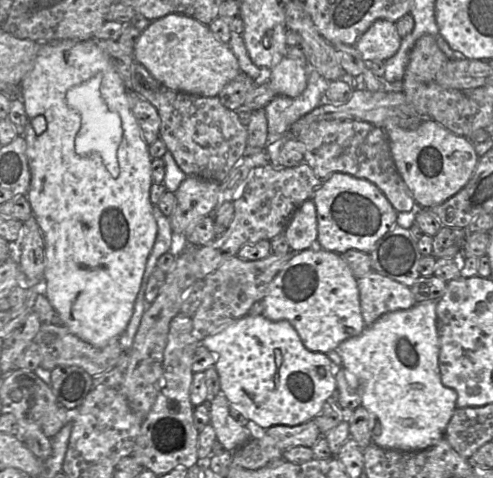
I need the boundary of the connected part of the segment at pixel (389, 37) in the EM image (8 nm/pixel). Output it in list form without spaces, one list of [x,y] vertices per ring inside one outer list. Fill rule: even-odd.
[[[380,19],[358,39],[356,49],[365,62],[386,61],[398,51],[401,42],[396,23]]]

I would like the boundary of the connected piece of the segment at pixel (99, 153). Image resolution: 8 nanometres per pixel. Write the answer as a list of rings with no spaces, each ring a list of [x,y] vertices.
[[[95,38],[40,42],[33,67],[21,80],[19,97],[23,101],[27,115],[27,124],[22,136],[26,141],[26,155],[31,172],[26,198],[45,242],[43,293],[70,332],[95,347],[103,348],[127,328],[141,287],[147,259],[157,237],[157,223],[153,216],[153,204],[150,201],[152,158],[148,144],[143,139],[139,124],[131,112],[128,89]]]

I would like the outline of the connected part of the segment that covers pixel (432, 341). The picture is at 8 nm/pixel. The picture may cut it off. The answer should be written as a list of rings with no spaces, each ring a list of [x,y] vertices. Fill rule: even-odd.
[[[424,301],[406,310],[382,315],[358,336],[339,345],[342,367],[355,375],[362,387],[362,402],[370,416],[372,443],[385,449],[417,452],[435,445],[444,437],[446,427],[456,409],[457,393],[441,382],[439,369],[439,335],[437,302]]]

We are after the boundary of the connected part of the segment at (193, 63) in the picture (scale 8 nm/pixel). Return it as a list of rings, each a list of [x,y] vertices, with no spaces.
[[[170,13],[151,21],[133,48],[134,60],[168,89],[204,97],[215,97],[240,72],[238,61],[227,44],[221,42],[205,24],[179,13]]]

